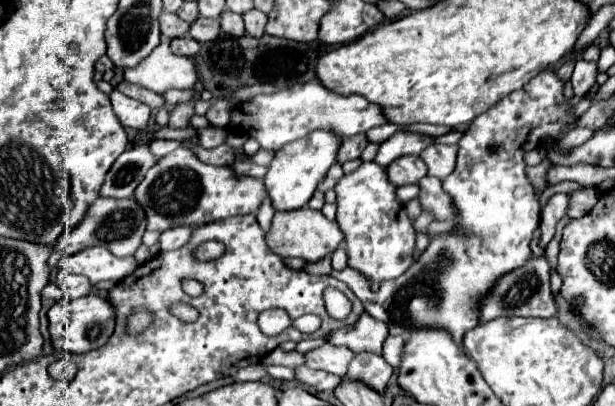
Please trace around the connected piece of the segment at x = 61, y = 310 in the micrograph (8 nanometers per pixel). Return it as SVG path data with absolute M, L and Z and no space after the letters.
M95 294L77 298L77 300L55 302L51 306L51 310L47 312L47 318L49 318L51 346L61 348L71 354L85 354L89 350L101 348L113 334L113 326L115 326L115 316L113 316L111 304Z

